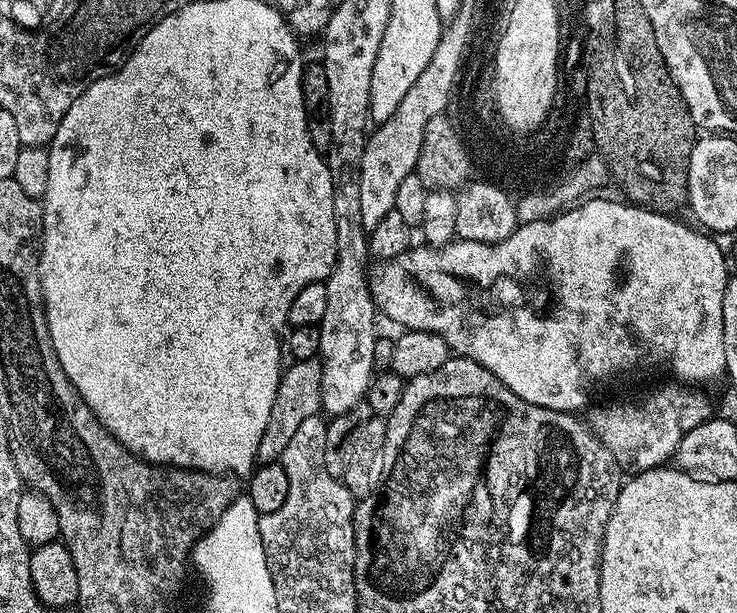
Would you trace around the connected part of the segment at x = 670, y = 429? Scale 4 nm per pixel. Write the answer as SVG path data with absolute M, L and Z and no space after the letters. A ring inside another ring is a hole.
M680 382L671 383L664 384L661 388L656 388L653 392L638 397L637 400L624 400L621 404L604 404L586 416L588 427L610 450L610 454L614 454L621 469L628 471L629 468L629 473L635 474L667 465L675 457L682 438L686 434L690 434L690 430L694 430L694 426L706 422L713 415L712 404L700 393L703 391L699 387L685 386Z

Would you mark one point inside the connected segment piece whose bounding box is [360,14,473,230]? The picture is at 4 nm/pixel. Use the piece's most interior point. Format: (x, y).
(390, 155)

